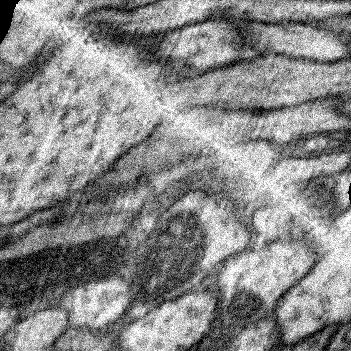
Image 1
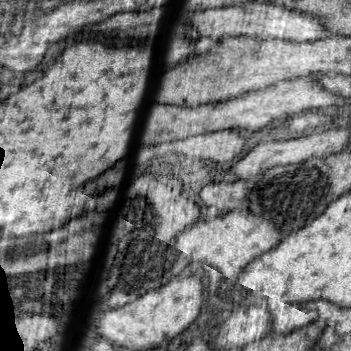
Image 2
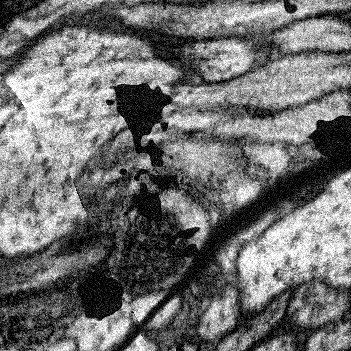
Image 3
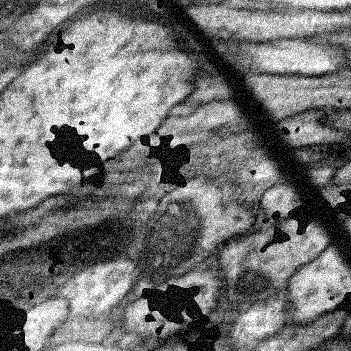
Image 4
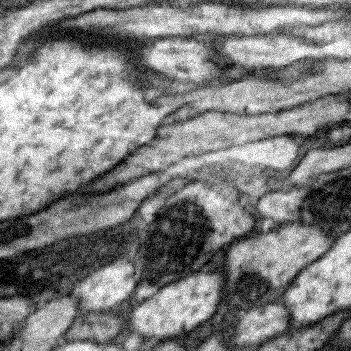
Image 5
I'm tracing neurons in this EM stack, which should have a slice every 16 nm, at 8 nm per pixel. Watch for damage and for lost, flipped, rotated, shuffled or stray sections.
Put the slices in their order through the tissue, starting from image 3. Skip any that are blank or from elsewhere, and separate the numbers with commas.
3, 4, 1, 2, 5

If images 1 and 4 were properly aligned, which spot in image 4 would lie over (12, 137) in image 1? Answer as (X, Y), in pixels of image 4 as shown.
(19, 121)

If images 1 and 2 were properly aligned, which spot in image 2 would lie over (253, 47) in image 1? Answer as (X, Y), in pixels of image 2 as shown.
(209, 35)

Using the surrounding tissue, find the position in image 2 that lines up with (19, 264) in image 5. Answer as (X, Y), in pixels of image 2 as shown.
(42, 281)

